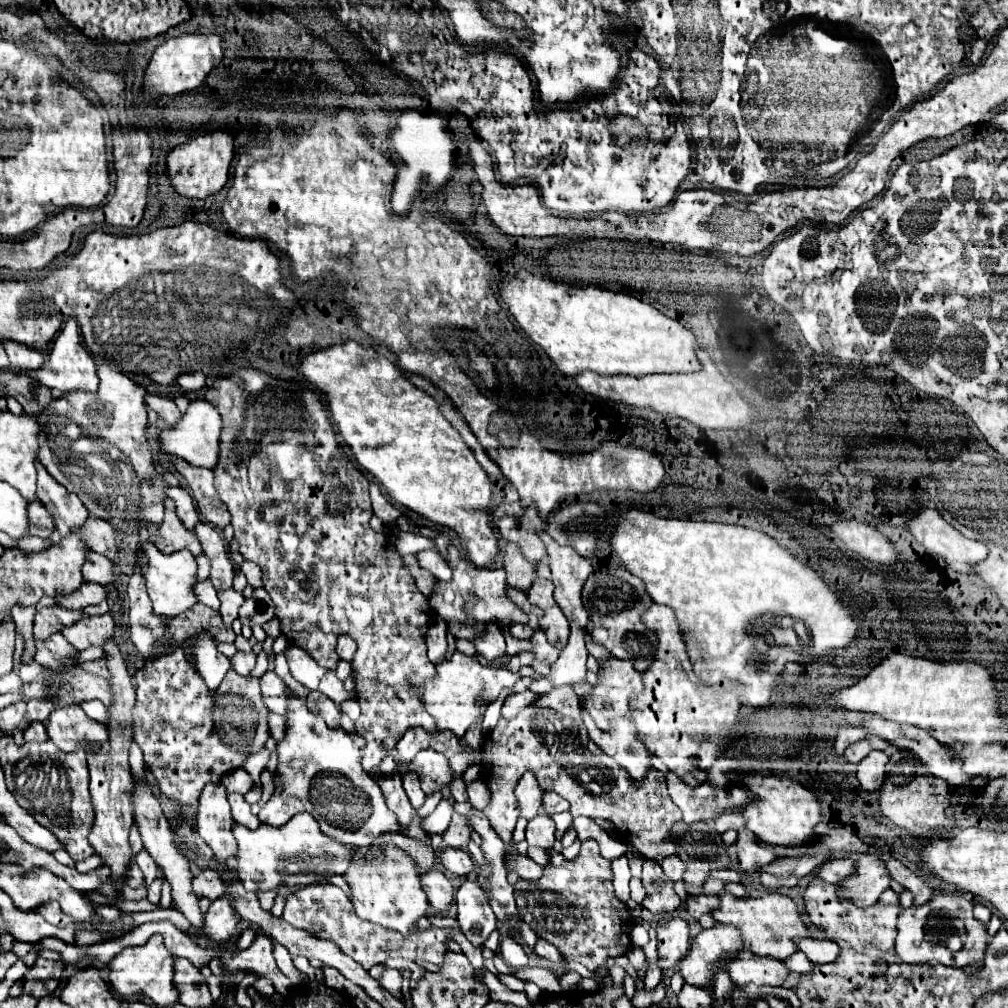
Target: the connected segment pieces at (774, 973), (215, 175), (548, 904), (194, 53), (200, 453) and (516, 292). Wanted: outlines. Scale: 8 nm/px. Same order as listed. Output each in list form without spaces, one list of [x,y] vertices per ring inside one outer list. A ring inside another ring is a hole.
[[[745,956],[745,958],[735,958],[727,966],[727,974],[731,976],[735,986],[745,986],[749,982],[757,986],[781,986],[785,978],[789,976],[789,970],[781,960],[767,958],[767,956]]]
[[[215,130],[201,134],[181,146],[177,146],[167,156],[167,170],[175,190],[187,198],[207,198],[219,192],[229,174],[229,164],[233,158],[233,134],[231,130]]]
[[[593,840],[582,842],[581,852],[575,860],[561,860],[553,848],[547,852],[549,864],[537,882],[529,882],[531,892],[549,890],[567,896],[567,900],[563,900],[563,896],[559,896],[559,900],[551,900],[551,896],[547,896],[549,900],[543,900],[545,896],[535,892],[539,902],[519,904],[519,918],[527,922],[539,938],[555,944],[567,962],[581,962],[585,968],[595,972],[601,964],[607,962],[607,958],[623,956],[631,946],[629,934],[633,928],[633,918],[627,906],[613,892],[611,862],[603,860],[599,846]]]
[[[181,34],[177,38],[165,40],[153,54],[147,76],[145,76],[145,96],[159,94],[183,94],[195,90],[203,80],[217,68],[223,60],[223,38],[219,34]]]
[[[193,400],[189,404],[187,412],[181,416],[181,420],[173,428],[161,430],[157,440],[159,440],[161,452],[165,452],[165,454],[179,456],[195,468],[215,468],[215,464],[219,460],[219,434],[221,434],[219,412],[205,400]]]
[[[517,272],[499,282],[499,292],[503,302],[509,306],[509,312],[521,326],[521,330],[543,348],[543,352],[553,360],[553,364],[567,376],[575,376],[583,370],[593,370],[603,376],[629,374],[645,376],[655,372],[695,372],[701,368],[695,352],[699,350],[697,338],[691,330],[683,328],[677,320],[667,318],[649,304],[643,304],[639,298],[629,298],[623,292],[609,292],[601,286],[569,286],[555,282],[549,276]]]

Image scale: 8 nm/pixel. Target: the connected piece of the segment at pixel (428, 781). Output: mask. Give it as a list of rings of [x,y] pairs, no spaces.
[[[421,750],[407,766],[409,772],[415,772],[421,780],[421,788],[425,794],[433,794],[441,790],[441,786],[451,784],[451,768],[443,754],[435,750]]]

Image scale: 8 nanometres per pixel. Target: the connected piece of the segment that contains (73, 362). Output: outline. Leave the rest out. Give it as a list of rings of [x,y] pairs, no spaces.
[[[73,318],[65,322],[65,328],[55,338],[53,348],[51,348],[47,360],[43,362],[43,366],[37,368],[37,370],[17,370],[17,374],[27,374],[27,376],[39,380],[39,384],[47,386],[49,390],[63,392],[63,394],[71,392],[71,390],[97,392],[97,384],[99,384],[97,374],[95,374],[95,362],[89,356],[89,352],[85,350],[83,342],[81,342],[81,336],[79,336],[79,330],[77,330],[77,324],[75,324]]]

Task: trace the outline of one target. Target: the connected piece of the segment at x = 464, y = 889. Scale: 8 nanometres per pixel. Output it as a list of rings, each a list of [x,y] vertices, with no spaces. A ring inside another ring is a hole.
[[[463,882],[463,886],[457,890],[457,906],[457,922],[461,926],[461,932],[473,946],[481,948],[489,934],[497,928],[497,918],[489,908],[483,890],[479,890],[477,882]]]

